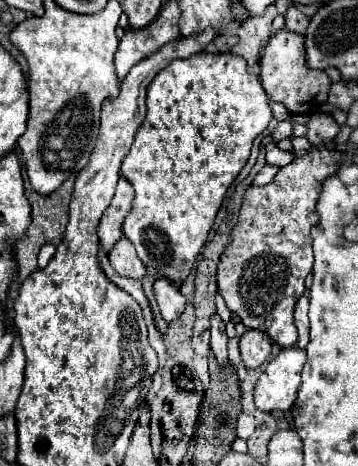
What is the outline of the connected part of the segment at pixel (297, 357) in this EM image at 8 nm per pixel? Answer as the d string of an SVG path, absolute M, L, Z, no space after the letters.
M292 346L284 348L262 372L258 384L254 402L260 410L282 410L288 412L296 398L302 384L302 368L306 364L306 352Z

